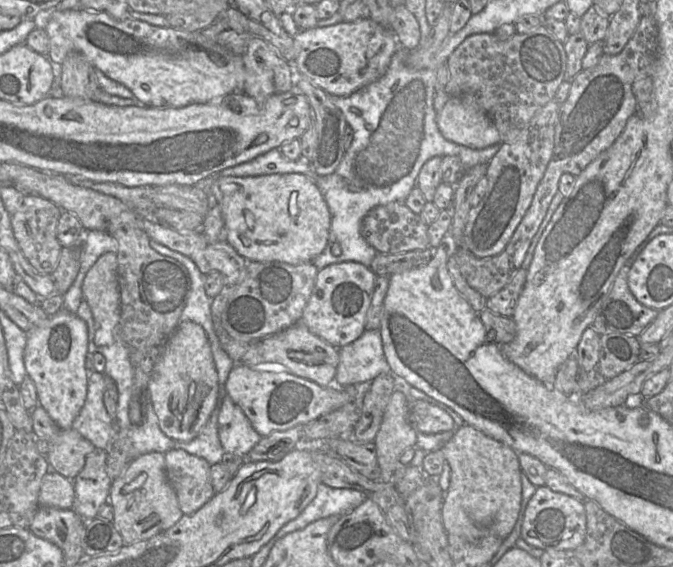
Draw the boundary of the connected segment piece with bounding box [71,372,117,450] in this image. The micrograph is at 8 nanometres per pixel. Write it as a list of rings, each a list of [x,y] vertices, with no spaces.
[[[90,373],[84,405],[74,419],[71,428],[79,432],[96,448],[105,450],[111,445],[117,424],[114,423],[104,406],[104,389],[104,373]]]

